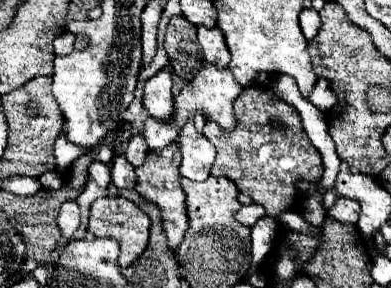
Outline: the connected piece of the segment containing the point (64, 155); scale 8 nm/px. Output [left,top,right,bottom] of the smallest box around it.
[54,135,88,171]

